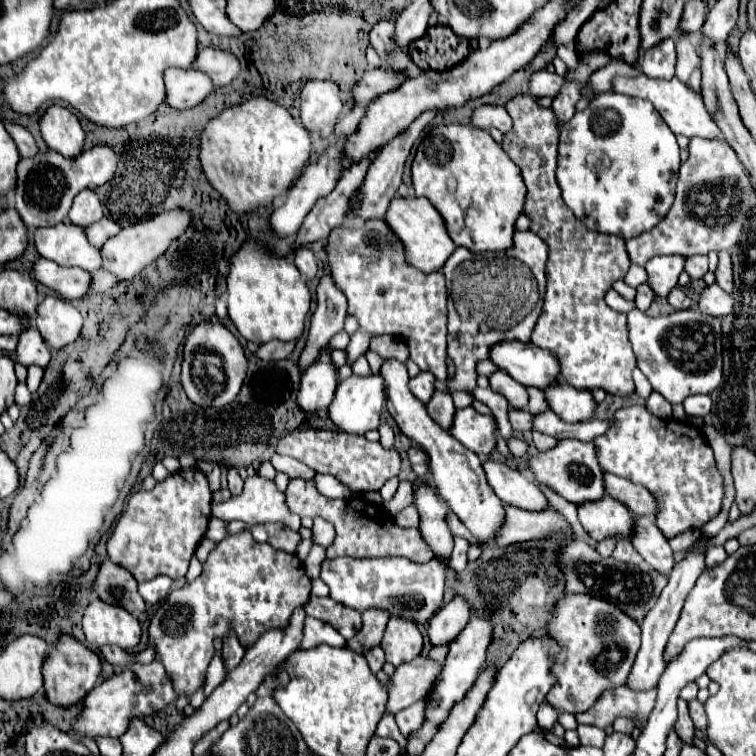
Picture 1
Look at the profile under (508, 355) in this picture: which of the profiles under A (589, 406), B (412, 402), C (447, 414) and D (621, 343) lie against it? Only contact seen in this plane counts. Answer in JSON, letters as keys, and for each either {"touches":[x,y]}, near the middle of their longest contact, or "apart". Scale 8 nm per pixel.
{"A":{"touches":[552,383]},"B":"apart","C":"apart","D":{"touches":[552,352]}}

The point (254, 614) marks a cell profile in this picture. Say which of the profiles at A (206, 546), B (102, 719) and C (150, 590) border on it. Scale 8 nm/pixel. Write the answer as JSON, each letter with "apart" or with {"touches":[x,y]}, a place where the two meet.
{"A":{"touches":[209,553]},"B":{"touches":[169,676]},"C":{"touches":[163,598]}}

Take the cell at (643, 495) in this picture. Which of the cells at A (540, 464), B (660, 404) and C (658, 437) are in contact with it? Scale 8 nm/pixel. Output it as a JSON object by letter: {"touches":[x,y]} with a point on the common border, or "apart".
{"A":{"touches":[604,482]},"B":"apart","C":{"touches":[639,485]}}

